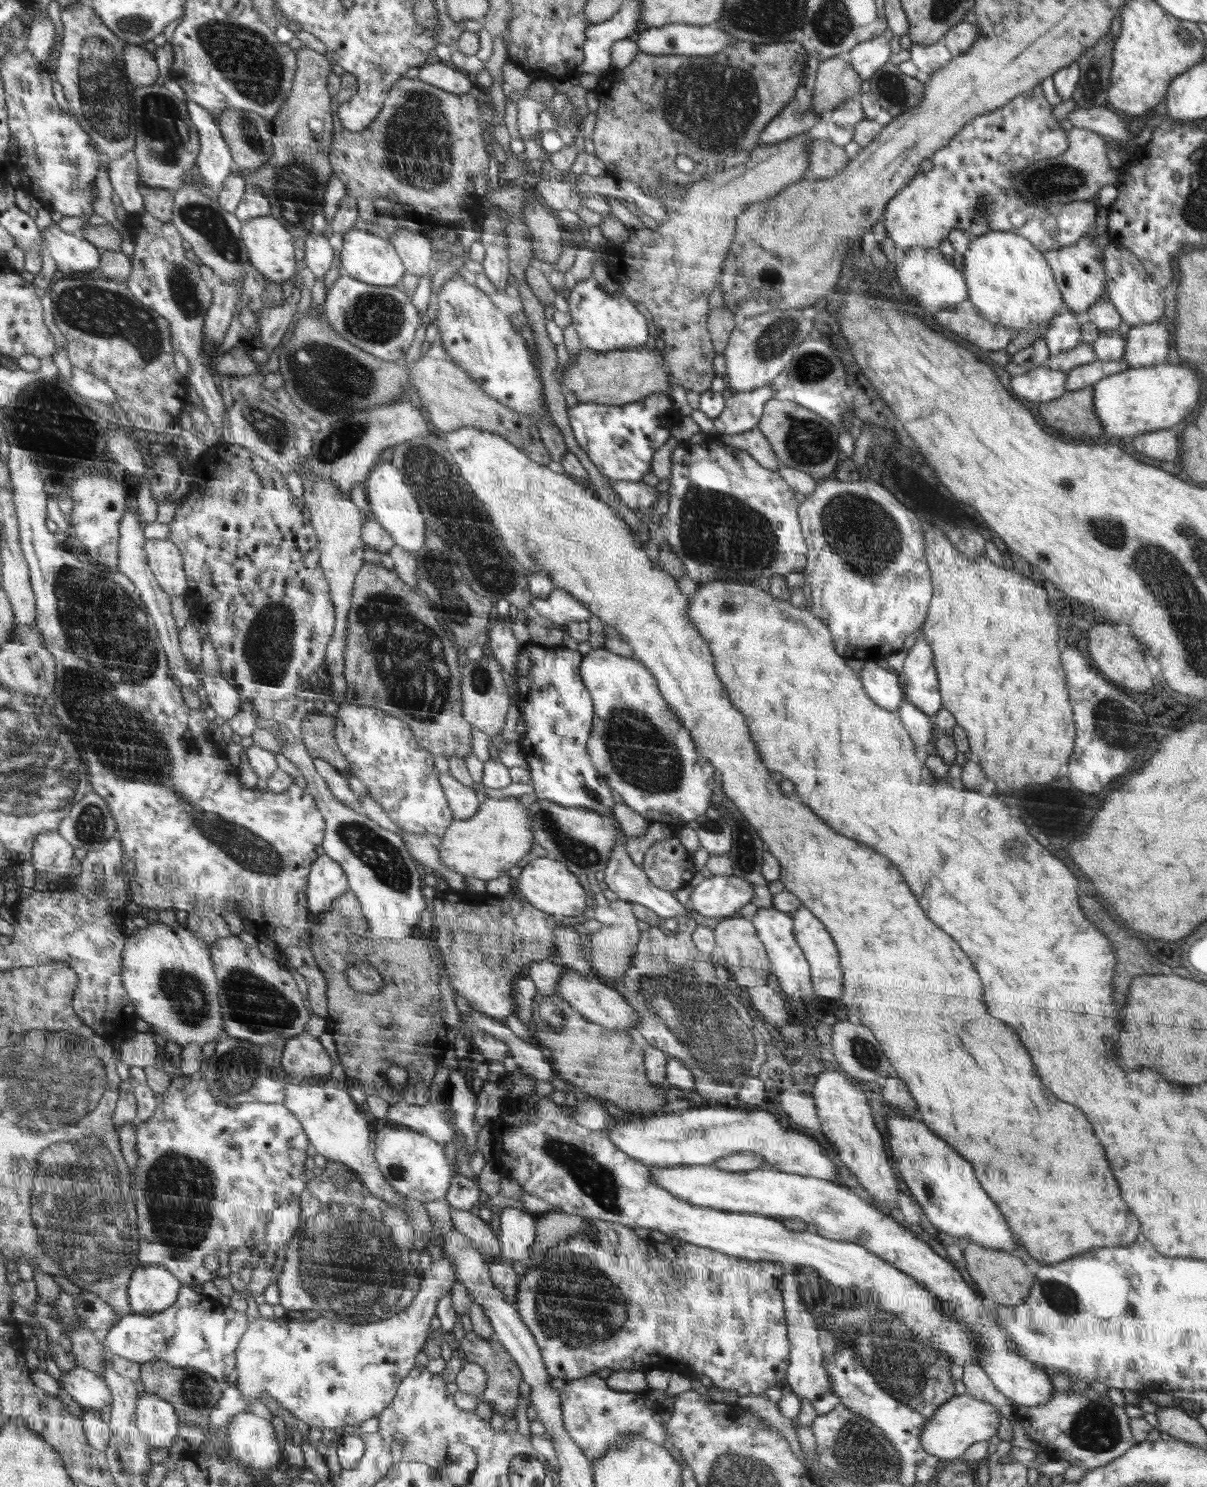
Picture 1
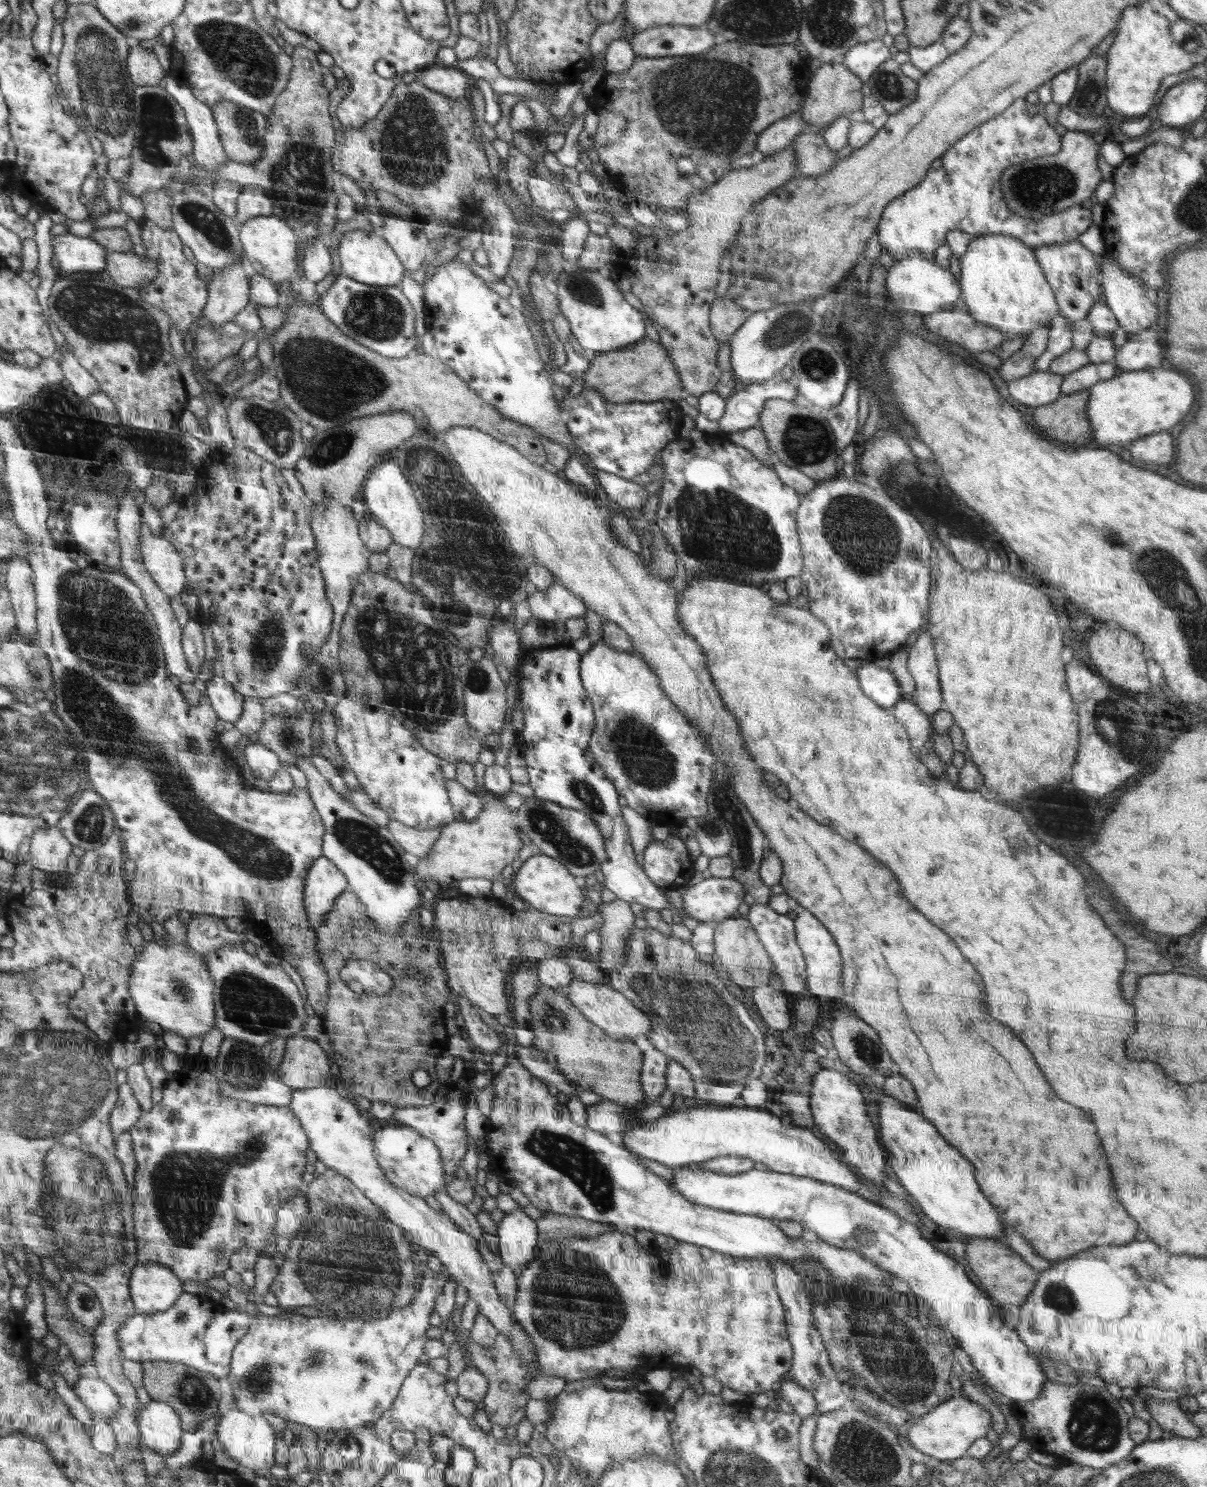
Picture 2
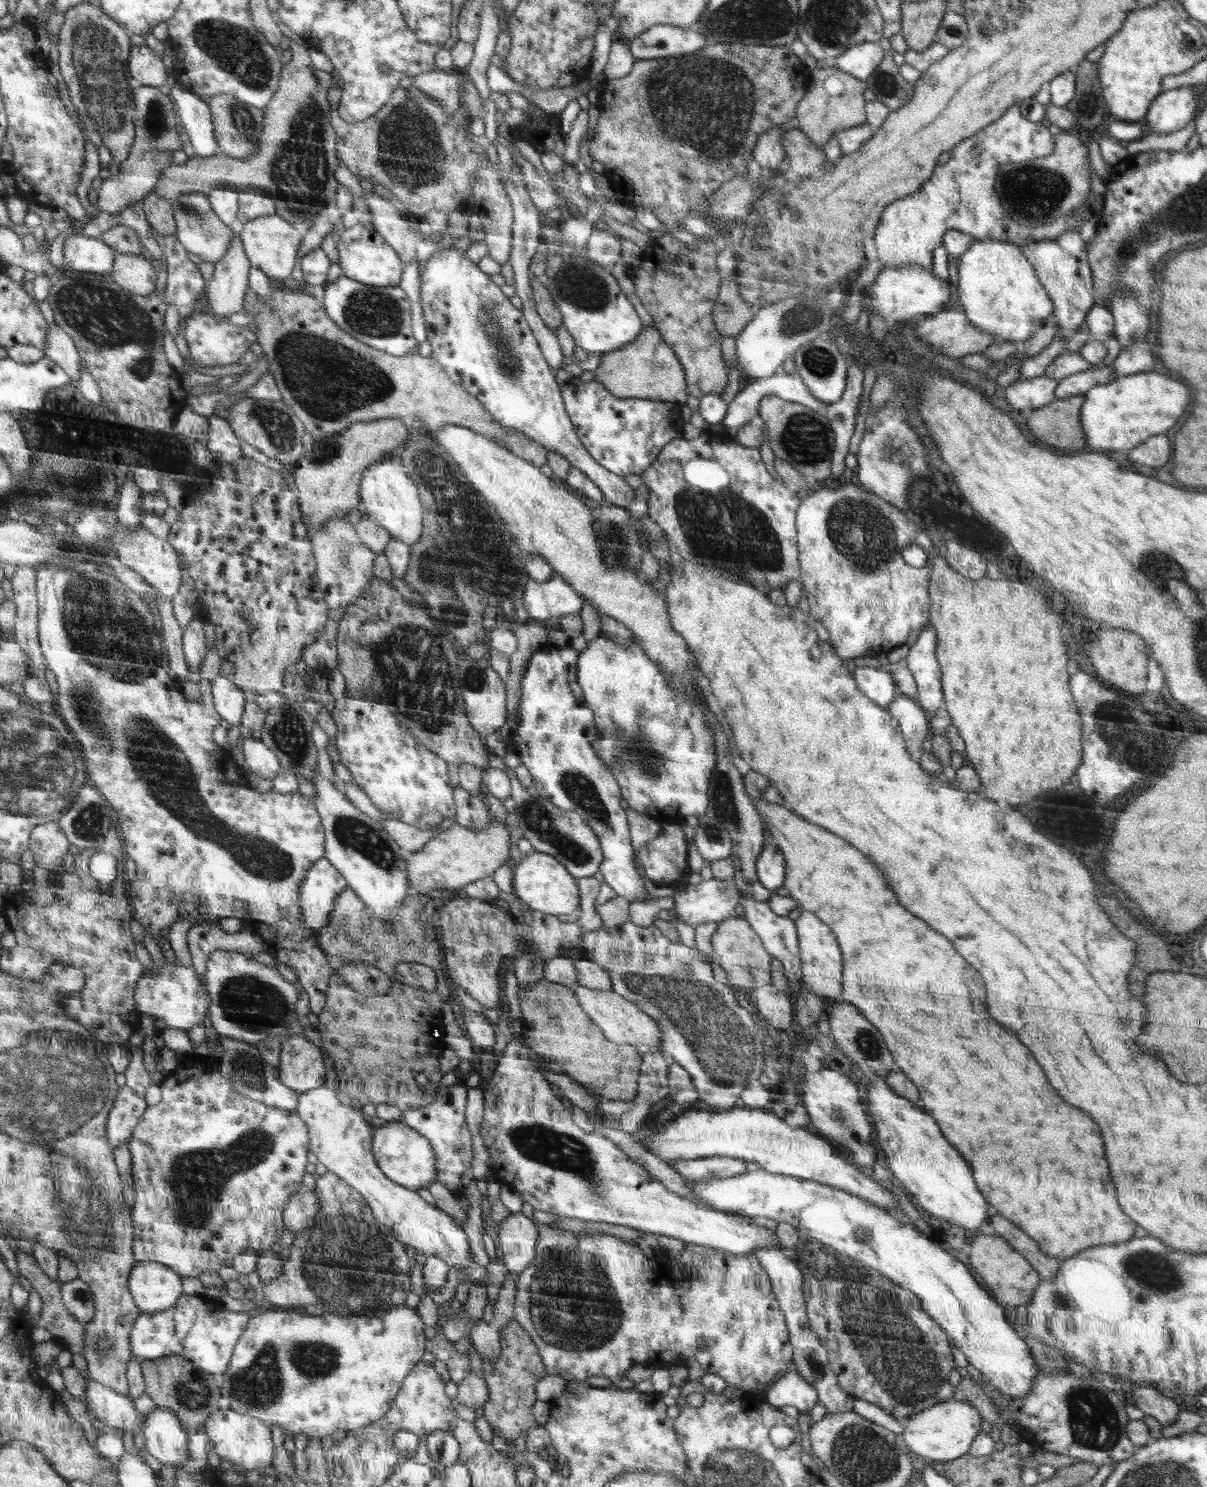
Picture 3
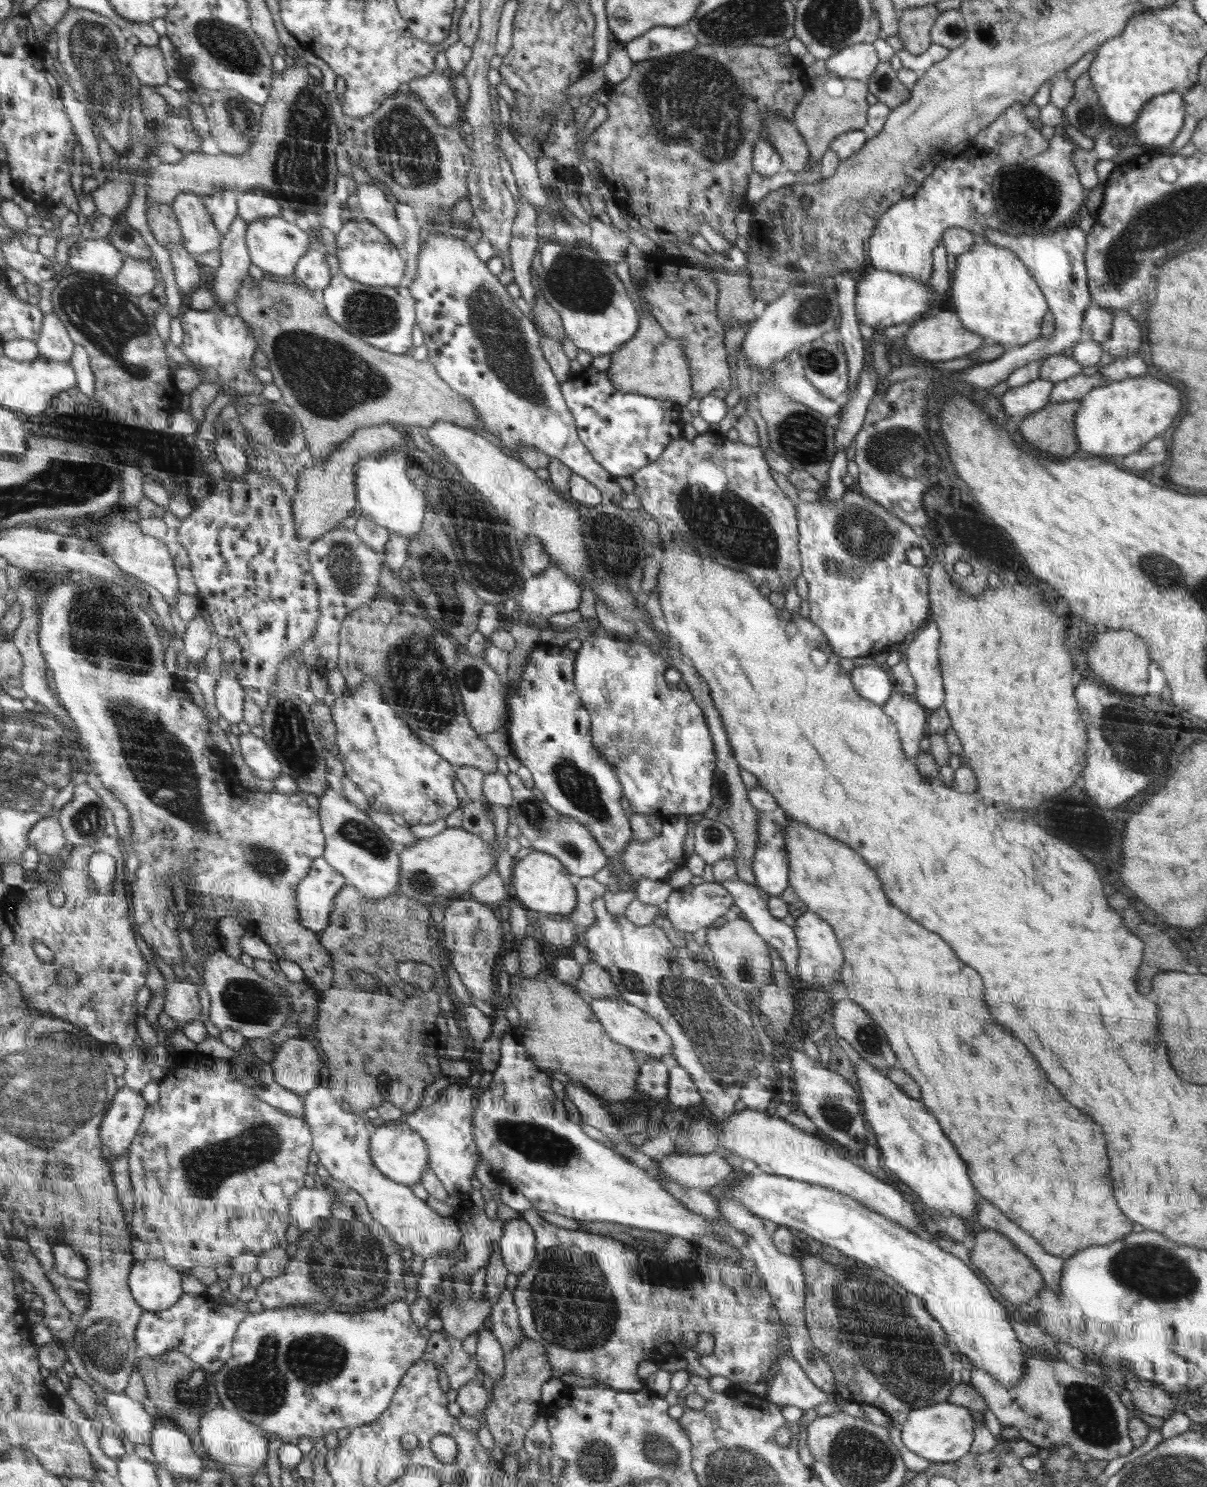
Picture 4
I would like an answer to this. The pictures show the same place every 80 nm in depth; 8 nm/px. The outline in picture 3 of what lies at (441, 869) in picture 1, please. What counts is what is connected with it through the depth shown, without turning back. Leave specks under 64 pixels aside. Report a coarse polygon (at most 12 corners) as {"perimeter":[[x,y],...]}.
{"perimeter":[[392,816],[384,829],[404,850],[420,850],[440,828],[421,830]]}

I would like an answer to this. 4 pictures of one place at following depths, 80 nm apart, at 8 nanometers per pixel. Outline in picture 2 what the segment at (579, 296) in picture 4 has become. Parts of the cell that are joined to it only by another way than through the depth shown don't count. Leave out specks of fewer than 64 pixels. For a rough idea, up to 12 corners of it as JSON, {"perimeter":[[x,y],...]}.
{"perimeter":[[602,271],[558,273],[561,314],[587,352],[644,340],[642,314]]}

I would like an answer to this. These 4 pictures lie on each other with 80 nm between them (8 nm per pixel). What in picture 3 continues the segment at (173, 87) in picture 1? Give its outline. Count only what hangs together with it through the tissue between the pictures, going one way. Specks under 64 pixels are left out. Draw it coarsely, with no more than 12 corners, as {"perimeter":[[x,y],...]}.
{"perimeter":[[186,88],[170,92],[195,156],[222,154],[208,104]]}

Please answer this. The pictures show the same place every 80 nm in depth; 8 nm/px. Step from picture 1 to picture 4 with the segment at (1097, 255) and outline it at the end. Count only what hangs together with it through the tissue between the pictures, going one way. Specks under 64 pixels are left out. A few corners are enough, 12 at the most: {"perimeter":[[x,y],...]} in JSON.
{"perimeter":[[1077,223],[983,241],[1013,249],[1041,287],[1055,329],[996,360],[952,372],[991,389],[1017,368],[1083,339],[1093,306]]}

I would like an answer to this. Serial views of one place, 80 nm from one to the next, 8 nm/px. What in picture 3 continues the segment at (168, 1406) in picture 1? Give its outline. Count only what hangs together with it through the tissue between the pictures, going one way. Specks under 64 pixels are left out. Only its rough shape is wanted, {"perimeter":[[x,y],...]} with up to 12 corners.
{"perimeter":[[157,1405],[144,1421],[147,1450],[164,1466],[187,1462],[181,1417]]}

